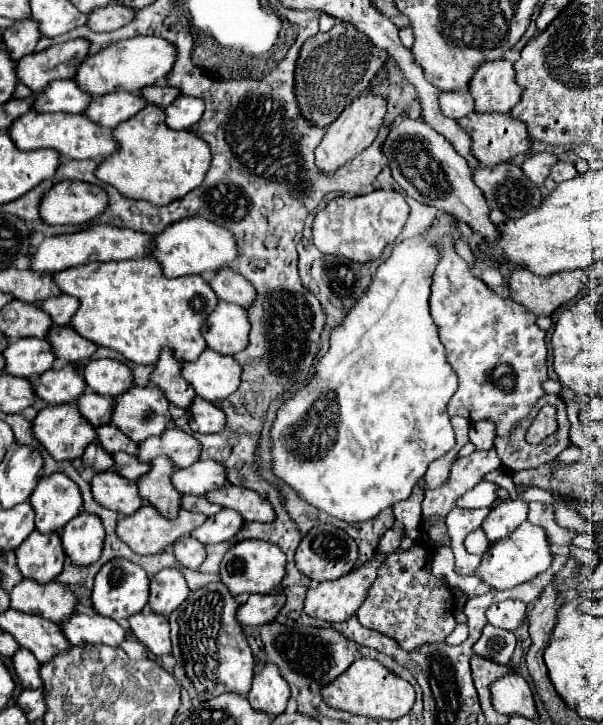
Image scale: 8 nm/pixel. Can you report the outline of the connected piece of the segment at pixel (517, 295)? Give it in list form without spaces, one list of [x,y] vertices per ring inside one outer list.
[[[515,269],[509,277],[509,297],[527,307],[537,317],[551,315],[557,307],[571,301],[587,285],[585,271],[563,271],[537,277],[527,269]]]

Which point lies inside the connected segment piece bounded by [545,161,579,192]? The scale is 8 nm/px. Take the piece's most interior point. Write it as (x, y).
(561, 171)

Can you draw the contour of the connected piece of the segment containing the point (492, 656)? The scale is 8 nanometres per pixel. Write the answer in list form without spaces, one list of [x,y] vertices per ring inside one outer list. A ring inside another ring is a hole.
[[[487,625],[479,637],[479,641],[473,645],[473,653],[481,655],[489,661],[509,665],[511,655],[515,649],[515,635],[505,629],[497,629],[493,625]]]

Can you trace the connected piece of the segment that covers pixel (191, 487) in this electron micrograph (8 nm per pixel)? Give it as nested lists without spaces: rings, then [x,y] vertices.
[[[213,459],[197,461],[191,467],[177,469],[171,475],[171,483],[183,495],[205,495],[207,491],[227,485],[225,467]]]

